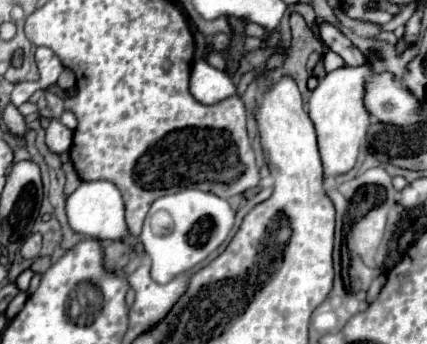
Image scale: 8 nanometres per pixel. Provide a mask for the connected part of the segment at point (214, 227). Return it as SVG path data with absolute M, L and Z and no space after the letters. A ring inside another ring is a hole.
M186 189L172 195L158 197L144 219L140 233L140 243L146 257L150 259L150 275L156 283L168 283L178 273L184 273L204 261L214 249L218 249L228 237L234 225L234 211L226 199L198 191ZM194 229L194 233L190 233Z

